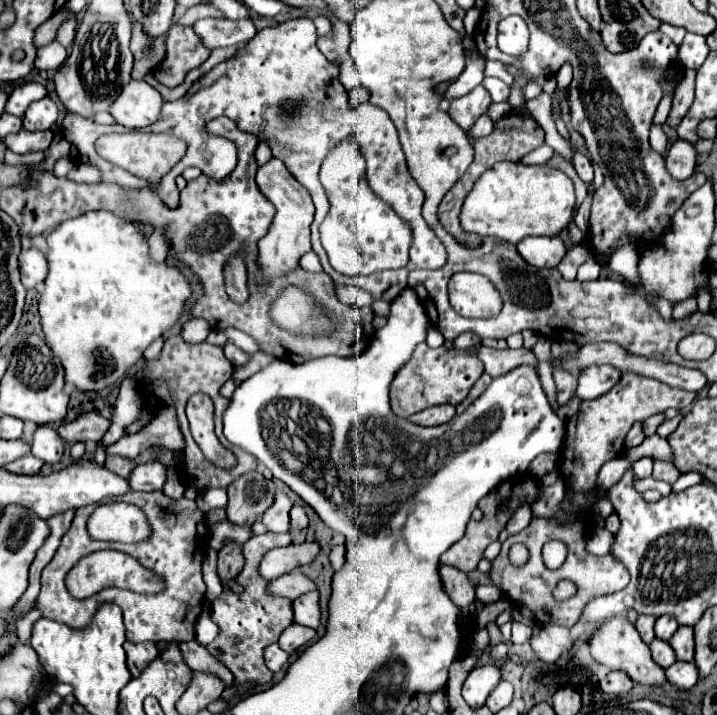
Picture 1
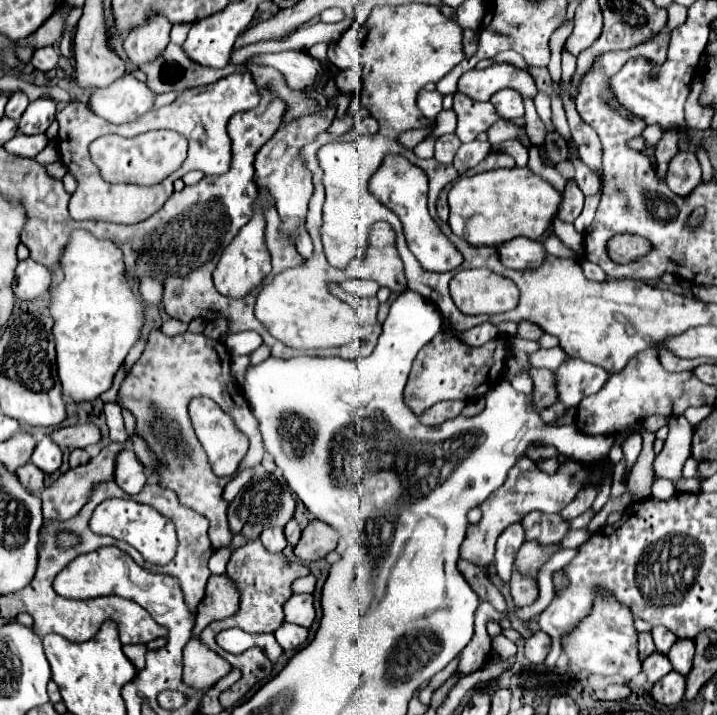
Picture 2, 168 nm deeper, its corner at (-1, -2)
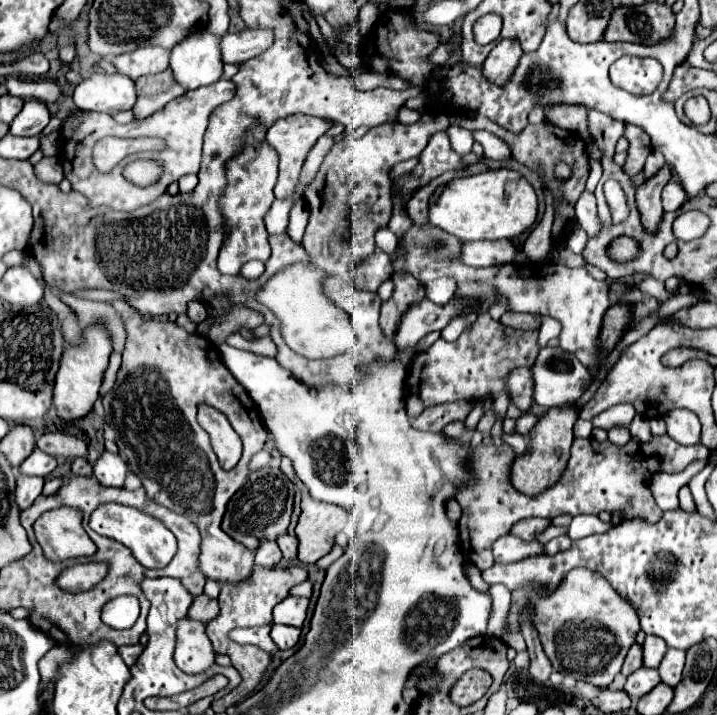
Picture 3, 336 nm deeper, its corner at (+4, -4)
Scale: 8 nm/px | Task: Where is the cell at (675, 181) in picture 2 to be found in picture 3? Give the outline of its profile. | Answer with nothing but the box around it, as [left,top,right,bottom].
[663,178,687,212]

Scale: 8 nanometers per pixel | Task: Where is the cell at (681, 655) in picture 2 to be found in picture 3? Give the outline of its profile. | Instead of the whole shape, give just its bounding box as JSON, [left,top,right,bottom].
[657,648,685,688]

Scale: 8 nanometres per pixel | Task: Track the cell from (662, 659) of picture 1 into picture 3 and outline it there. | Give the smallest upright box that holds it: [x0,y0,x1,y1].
[625,666,661,698]

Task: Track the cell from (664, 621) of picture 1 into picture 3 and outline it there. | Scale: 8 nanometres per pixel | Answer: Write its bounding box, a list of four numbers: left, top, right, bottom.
[643,636,667,668]

